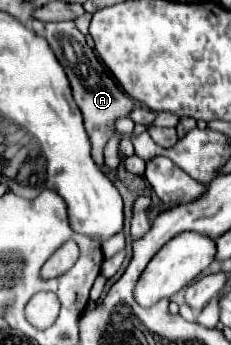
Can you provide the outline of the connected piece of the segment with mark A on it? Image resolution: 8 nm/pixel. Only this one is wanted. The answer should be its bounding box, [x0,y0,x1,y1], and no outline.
[45,21,135,167]

